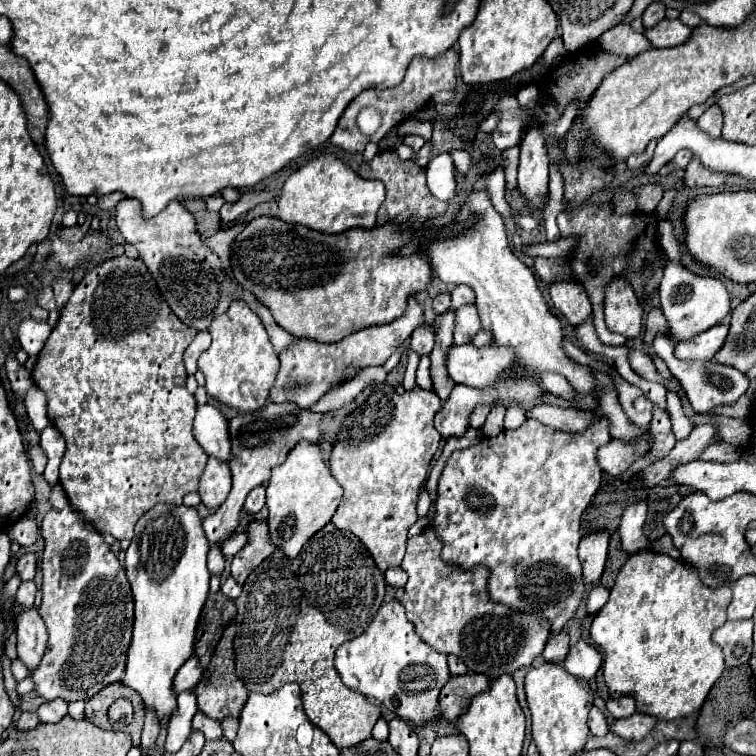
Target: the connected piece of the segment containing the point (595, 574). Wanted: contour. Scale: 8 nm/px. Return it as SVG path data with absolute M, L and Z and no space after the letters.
M608 531L586 535L580 541L580 561L584 567L584 583L598 583L604 571L606 553L608 553Z

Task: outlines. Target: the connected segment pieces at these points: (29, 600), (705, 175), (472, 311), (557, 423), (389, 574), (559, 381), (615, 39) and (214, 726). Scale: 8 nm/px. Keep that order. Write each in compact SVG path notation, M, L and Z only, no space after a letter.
M22 581L16 593L16 609L32 609L36 597L36 583L34 581Z
M692 157L692 161L686 167L684 181L686 181L688 187L720 187L720 185L726 183L728 177L732 177L732 175L730 173L712 171L712 169L704 167L698 157Z
M464 305L456 311L456 329L454 329L454 345L464 345L474 339L474 335L482 329L480 317L476 313L476 305Z
M538 405L532 411L528 411L526 415L552 429L562 429L564 433L582 431L594 421L588 411L576 411L572 407L562 409L562 407L554 407L554 405Z
M394 567L394 569L388 569L386 573L384 573L384 577L386 577L386 583L390 585L390 587L404 587L406 585L406 573L404 573L404 569L400 569L400 567Z
M542 373L538 377L538 385L544 389L544 393L562 397L566 401L574 401L576 393L572 393L572 385L568 385L566 377L560 377L558 373Z
M622 23L622 25L616 25L614 29L606 31L598 39L598 43L614 55L624 55L624 59L632 59L638 53L652 49L648 39L644 39L642 33L632 29L630 23Z
M196 713L196 715L194 715L192 727L194 727L194 729L200 729L200 731L204 733L206 741L210 741L210 739L220 739L220 737L222 737L222 723L206 717L204 713Z

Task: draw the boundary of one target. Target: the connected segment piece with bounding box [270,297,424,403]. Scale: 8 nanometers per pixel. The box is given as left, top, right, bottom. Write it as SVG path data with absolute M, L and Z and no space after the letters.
M408 297L408 305L404 309L404 313L386 325L370 325L364 327L348 337L344 337L338 343L318 343L312 341L308 337L296 337L296 345L290 345L288 349L284 349L284 353L280 353L280 371L276 375L276 383L270 391L270 399L276 403L286 401L286 391L302 385L302 381L316 381L318 377L326 377L326 393L330 389L334 389L336 385L342 385L348 377L348 369L352 367L370 367L370 365L384 365L388 361L388 357L394 353L394 349L398 345L402 345L406 341L406 337L410 337L410 333L424 323L424 315L422 315L422 307L416 303L414 297Z

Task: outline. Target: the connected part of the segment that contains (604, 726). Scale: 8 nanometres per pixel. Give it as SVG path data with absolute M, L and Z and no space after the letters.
M592 707L590 717L588 717L588 727L594 737L604 737L608 733L608 723L606 723L604 715L598 711L598 707Z

